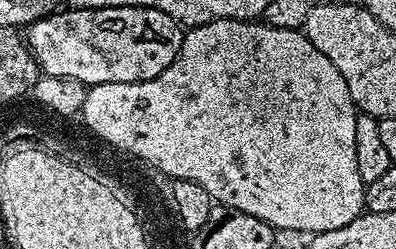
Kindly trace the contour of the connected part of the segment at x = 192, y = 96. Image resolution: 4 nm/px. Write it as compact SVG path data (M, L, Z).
M213 19L199 27L189 28L182 36L180 53L156 77L139 83L95 83L88 90L86 99L88 117L92 125L100 129L111 142L125 145L129 151L138 151L142 159L150 159L158 163L156 168L170 179L196 181L200 189L208 189L210 198L215 204L232 209L240 209L240 213L252 213L260 217L260 221L268 221L279 232L306 231L317 233L328 229L340 229L348 225L357 215L363 214L366 206L366 184L360 177L360 169L356 169L356 121L359 110L354 106L348 93L348 85L344 85L344 77L340 77L340 69L308 41L301 30L280 29L272 27L265 21L249 19Z

